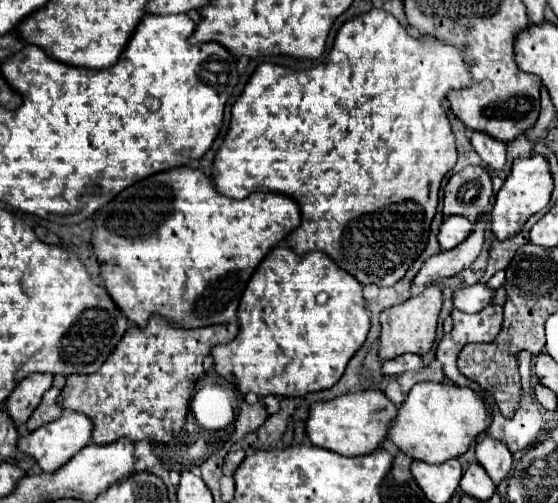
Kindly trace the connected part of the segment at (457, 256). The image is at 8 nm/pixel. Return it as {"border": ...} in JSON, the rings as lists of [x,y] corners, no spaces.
{"border":[[[484,212],[478,222],[474,224],[470,236],[458,244],[454,250],[448,250],[448,252],[440,252],[436,256],[430,256],[422,270],[416,274],[414,282],[412,282],[412,288],[424,288],[424,286],[430,286],[432,282],[440,282],[444,278],[450,278],[462,270],[466,270],[480,254],[482,250],[482,244],[484,244],[484,230],[486,230],[486,216],[488,212]]]}

